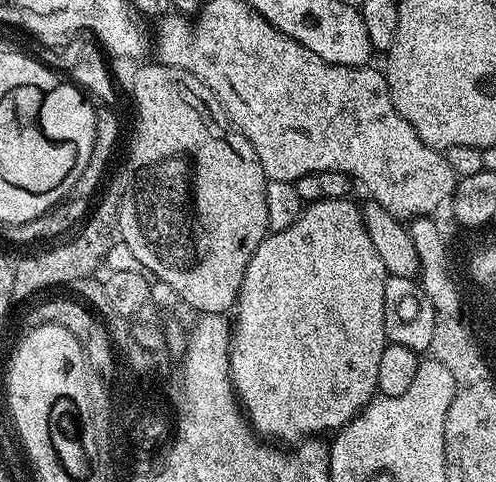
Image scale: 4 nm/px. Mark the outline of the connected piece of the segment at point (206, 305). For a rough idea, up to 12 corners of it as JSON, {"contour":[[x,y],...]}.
{"contour":[[132,73],[118,237],[227,314],[268,181],[206,83]]}

